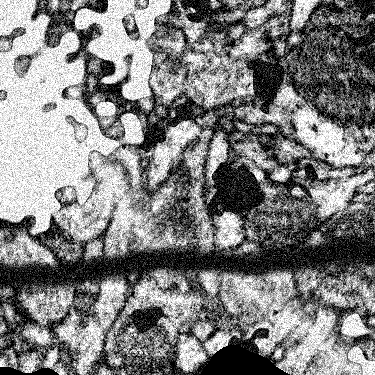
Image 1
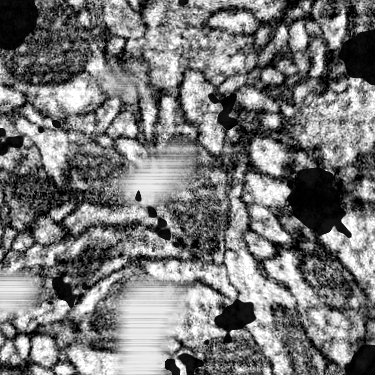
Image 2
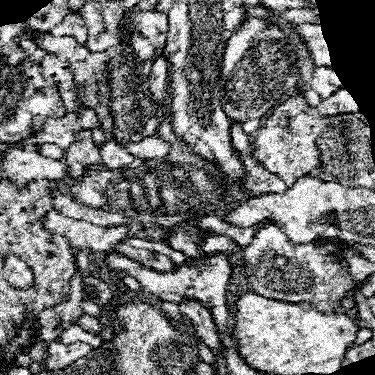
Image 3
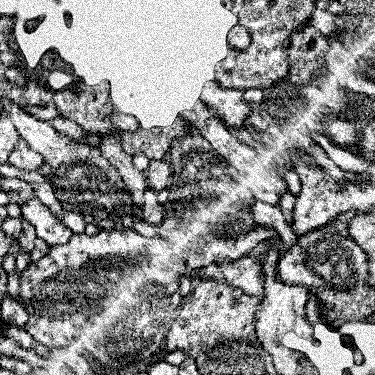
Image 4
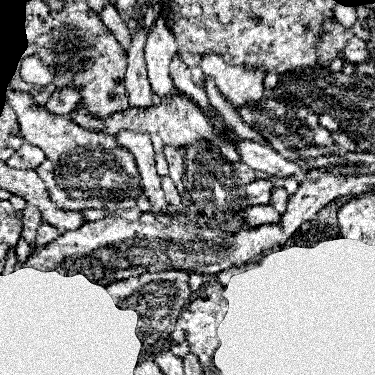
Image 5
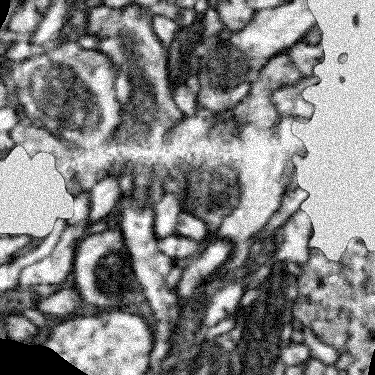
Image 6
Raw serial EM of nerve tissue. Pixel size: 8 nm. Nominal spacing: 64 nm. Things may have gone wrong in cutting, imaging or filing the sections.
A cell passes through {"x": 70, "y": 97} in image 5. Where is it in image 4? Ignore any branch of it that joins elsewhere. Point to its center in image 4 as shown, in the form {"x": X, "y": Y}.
{"x": 45, "y": 112}

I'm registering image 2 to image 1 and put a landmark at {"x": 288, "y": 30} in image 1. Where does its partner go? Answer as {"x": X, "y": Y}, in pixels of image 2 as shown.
{"x": 92, "y": 17}

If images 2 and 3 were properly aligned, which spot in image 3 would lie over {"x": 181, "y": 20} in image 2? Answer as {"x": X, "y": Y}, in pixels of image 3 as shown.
{"x": 0, "y": 225}

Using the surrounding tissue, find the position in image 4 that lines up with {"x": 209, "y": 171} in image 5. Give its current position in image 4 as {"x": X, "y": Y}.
{"x": 198, "y": 175}

